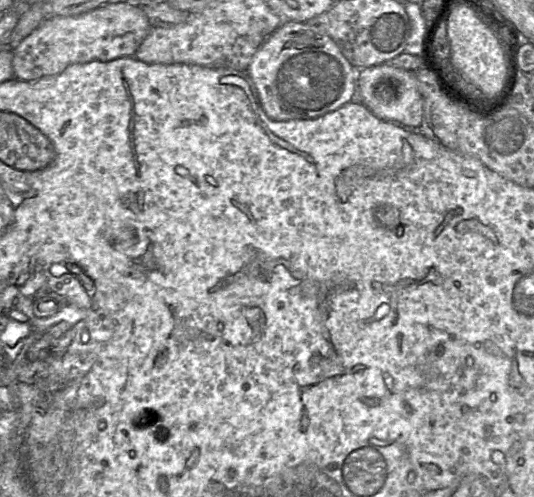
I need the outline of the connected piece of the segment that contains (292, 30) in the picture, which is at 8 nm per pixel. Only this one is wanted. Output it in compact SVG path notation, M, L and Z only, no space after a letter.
M284 21L254 54L246 72L256 87L265 113L278 121L314 119L357 98L358 70L350 64L334 40L322 28L307 22Z

